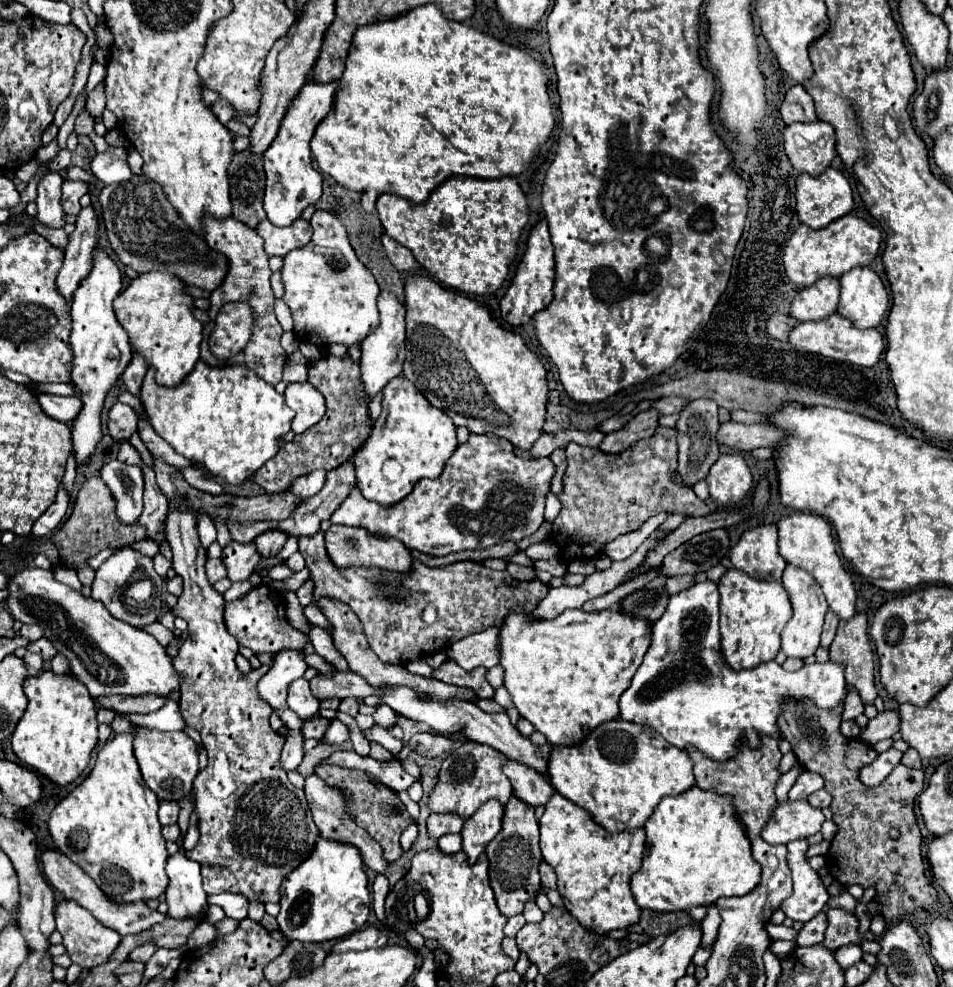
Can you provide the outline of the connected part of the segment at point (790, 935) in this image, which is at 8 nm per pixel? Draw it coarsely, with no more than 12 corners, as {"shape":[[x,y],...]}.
{"shape":[[766,924],[766,930],[774,940],[796,942],[798,932],[792,927]]}

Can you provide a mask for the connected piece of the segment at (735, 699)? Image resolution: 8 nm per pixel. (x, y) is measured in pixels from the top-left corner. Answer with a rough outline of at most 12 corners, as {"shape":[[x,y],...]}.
{"shape":[[718,585],[670,597],[620,719],[730,761],[788,701],[844,705],[840,663],[734,671]]}

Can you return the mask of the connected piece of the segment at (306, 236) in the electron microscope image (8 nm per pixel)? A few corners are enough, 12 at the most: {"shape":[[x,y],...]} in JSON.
{"shape":[[266,219],[256,227],[266,253],[284,257],[306,245],[312,225],[298,219],[276,227]]}

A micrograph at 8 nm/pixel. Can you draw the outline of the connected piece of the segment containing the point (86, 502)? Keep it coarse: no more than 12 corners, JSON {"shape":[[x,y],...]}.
{"shape":[[100,477],[86,479],[72,515],[40,551],[54,569],[76,569],[106,547],[146,537],[112,517]]}

